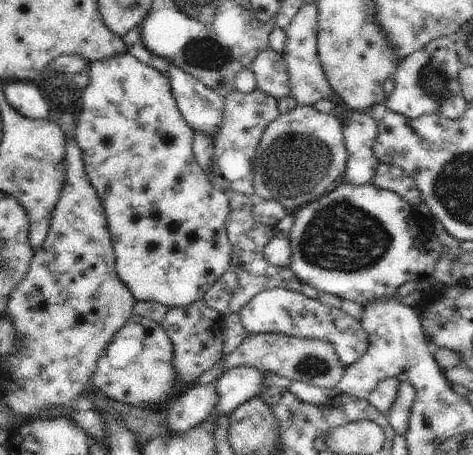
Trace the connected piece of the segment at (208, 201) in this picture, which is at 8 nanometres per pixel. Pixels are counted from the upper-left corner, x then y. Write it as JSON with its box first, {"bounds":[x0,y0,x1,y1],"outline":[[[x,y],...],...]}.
{"bounds":[75,52,231,308],"outline":[[[129,52],[117,55],[113,59],[95,61],[95,63],[87,65],[87,71],[90,80],[89,84],[82,89],[82,108],[77,122],[75,140],[81,149],[85,173],[89,176],[90,184],[97,191],[103,209],[105,209],[107,227],[109,227],[109,233],[113,238],[115,269],[119,279],[127,285],[137,302],[155,301],[155,303],[165,305],[165,307],[174,308],[185,307],[199,301],[199,299],[204,299],[204,295],[211,289],[211,285],[228,270],[231,261],[231,243],[229,243],[225,227],[225,219],[230,213],[230,199],[225,192],[215,189],[210,179],[203,173],[203,169],[199,167],[193,153],[194,131],[187,125],[187,121],[183,119],[179,111],[172,94],[168,75],[163,75],[161,71],[137,61],[137,58]]]}

